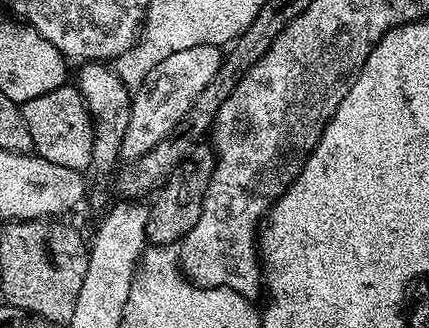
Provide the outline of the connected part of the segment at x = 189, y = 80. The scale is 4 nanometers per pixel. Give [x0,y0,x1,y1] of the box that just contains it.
[120,45,223,161]

